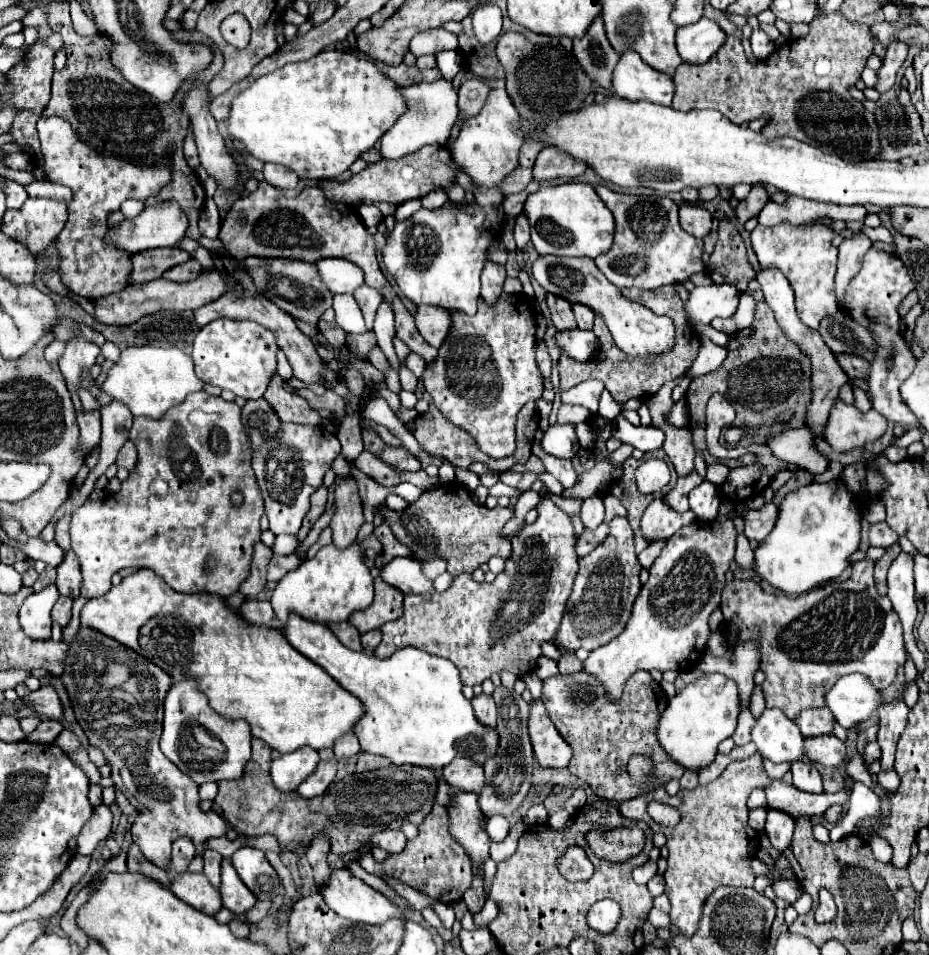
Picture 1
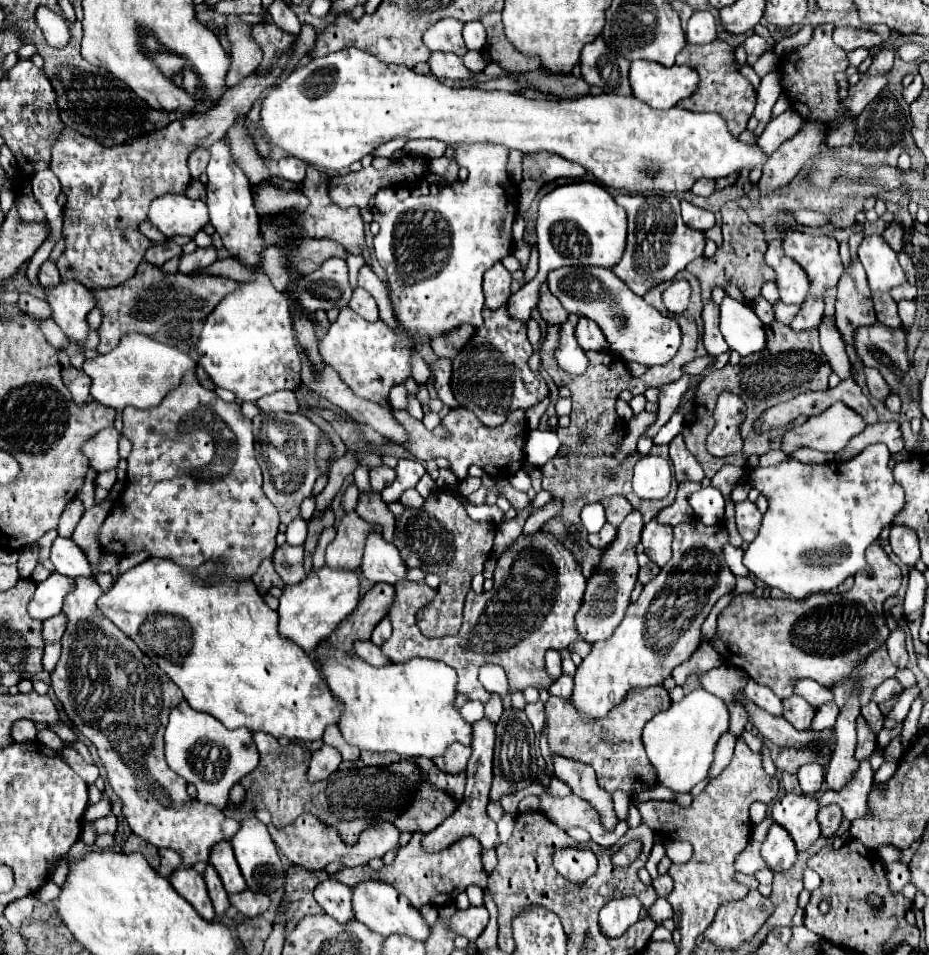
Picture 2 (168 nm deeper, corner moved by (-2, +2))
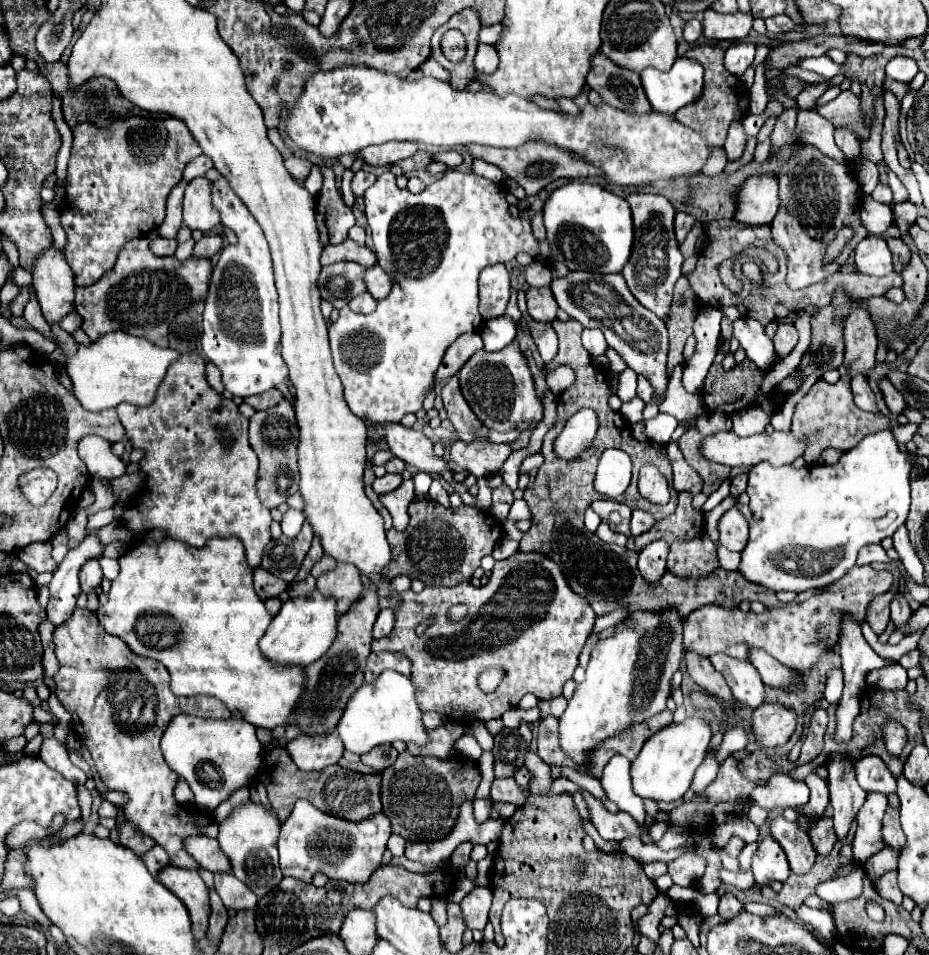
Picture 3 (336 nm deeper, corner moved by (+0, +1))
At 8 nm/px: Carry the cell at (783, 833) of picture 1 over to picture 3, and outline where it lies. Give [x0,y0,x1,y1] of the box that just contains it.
[752,836,790,884]

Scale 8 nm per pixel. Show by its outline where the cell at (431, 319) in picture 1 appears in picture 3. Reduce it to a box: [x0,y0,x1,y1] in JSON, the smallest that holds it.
[436,332,482,382]

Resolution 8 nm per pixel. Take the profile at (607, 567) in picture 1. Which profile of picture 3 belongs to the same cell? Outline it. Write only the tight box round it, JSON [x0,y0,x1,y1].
[630,510,656,538]

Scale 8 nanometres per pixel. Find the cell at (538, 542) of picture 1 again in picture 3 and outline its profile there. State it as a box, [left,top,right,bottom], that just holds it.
[372,552,596,724]

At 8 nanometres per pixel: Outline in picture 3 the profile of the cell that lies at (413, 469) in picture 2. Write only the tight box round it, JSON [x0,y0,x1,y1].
[380,480,414,530]

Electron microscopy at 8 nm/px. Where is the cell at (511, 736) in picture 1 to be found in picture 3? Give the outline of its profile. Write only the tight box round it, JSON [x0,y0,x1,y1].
[494,728,526,778]

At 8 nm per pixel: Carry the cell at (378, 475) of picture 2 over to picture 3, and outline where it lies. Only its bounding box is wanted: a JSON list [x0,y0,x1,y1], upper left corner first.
[372,474,402,494]

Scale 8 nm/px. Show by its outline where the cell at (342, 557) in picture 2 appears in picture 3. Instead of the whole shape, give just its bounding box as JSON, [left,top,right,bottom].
[318,564,362,614]

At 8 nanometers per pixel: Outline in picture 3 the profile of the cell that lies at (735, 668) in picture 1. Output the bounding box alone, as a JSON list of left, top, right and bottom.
[714,728,748,762]

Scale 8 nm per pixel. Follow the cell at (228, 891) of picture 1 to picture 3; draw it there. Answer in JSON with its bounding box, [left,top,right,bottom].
[184,836,232,874]

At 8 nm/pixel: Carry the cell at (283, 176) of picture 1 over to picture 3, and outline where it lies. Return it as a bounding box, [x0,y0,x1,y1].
[284,156,312,182]

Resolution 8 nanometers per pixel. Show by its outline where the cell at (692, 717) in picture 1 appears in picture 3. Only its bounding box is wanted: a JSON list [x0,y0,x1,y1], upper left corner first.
[630,716,710,802]

